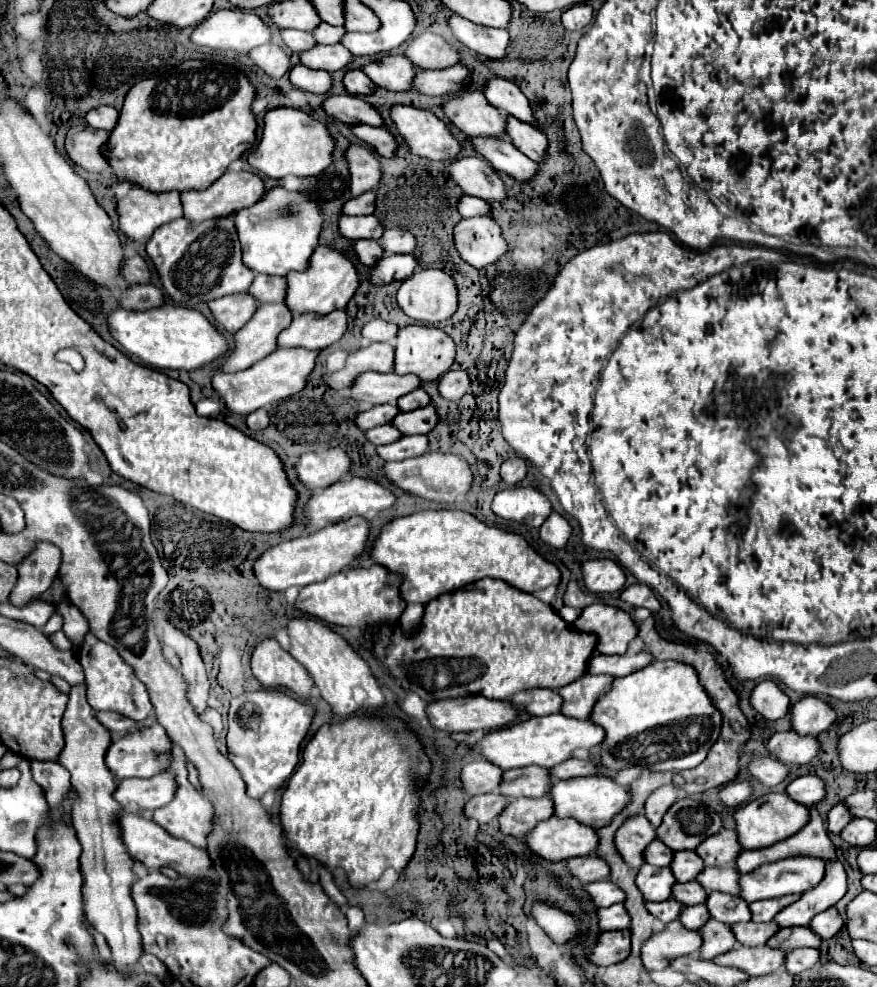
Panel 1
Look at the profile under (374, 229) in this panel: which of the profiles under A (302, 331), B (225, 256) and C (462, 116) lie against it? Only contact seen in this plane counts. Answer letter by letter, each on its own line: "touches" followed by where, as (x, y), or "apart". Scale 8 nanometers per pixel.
A: apart
B: apart
C: apart

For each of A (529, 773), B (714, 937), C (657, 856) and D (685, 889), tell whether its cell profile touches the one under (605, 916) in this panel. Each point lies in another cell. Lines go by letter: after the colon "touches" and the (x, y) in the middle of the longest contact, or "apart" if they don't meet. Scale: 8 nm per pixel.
A: apart
B: apart
C: apart
D: apart

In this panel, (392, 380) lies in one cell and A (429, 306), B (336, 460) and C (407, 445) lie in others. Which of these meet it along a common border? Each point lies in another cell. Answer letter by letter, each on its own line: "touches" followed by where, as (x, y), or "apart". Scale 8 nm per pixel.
A: apart
B: apart
C: apart

